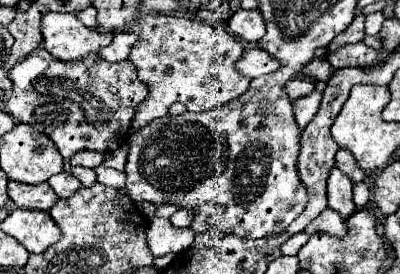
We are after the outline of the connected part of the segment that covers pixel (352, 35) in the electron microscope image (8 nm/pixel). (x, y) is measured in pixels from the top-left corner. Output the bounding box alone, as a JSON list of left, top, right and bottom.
[329,17,365,51]

